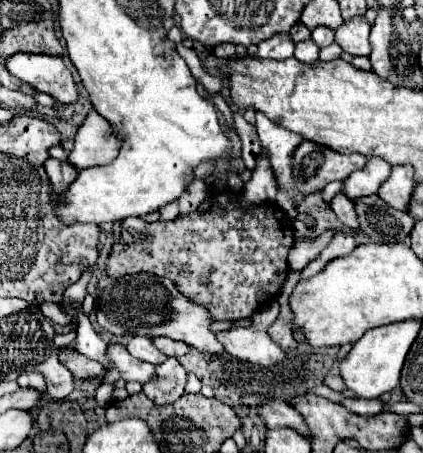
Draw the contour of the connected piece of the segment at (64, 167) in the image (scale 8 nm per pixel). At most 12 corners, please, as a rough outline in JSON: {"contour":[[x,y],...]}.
{"contour":[[45,160],[55,192],[61,194],[79,174],[67,160]]}

